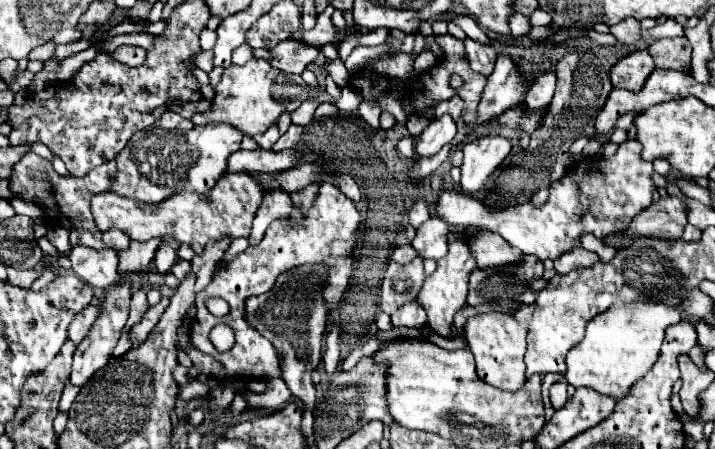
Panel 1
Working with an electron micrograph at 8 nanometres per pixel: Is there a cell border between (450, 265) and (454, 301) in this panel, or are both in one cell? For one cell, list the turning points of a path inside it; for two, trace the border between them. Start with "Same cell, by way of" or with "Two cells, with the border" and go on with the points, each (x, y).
Same cell, by way of (451, 285)

